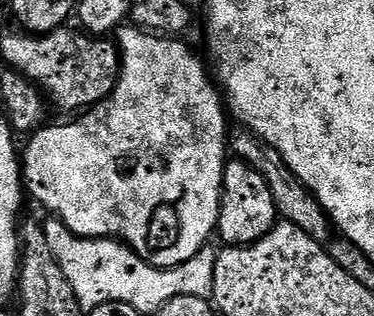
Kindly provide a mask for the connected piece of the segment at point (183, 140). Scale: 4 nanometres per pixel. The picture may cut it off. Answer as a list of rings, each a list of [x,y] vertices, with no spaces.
[[[137,27],[122,28],[116,34],[115,41],[121,54],[121,77],[113,96],[100,105],[94,105],[84,115],[78,116],[70,125],[46,124],[28,138],[29,146],[23,149],[23,185],[45,209],[50,209],[62,222],[64,228],[80,237],[107,237],[116,239],[133,249],[147,263],[157,269],[174,269],[190,261],[200,249],[210,244],[209,236],[214,236],[217,220],[221,214],[221,184],[225,178],[227,164],[227,133],[225,137],[225,109],[221,106],[221,97],[205,70],[205,65],[184,45],[184,40],[169,35],[146,33]]]

